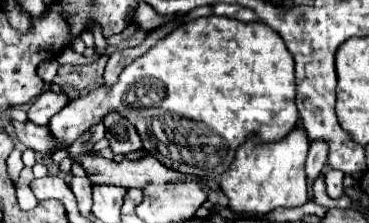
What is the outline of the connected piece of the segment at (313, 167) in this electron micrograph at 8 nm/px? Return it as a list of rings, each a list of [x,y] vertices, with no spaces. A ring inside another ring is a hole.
[[[311,143],[311,151],[307,157],[307,181],[315,181],[325,165],[325,147],[321,143]]]

